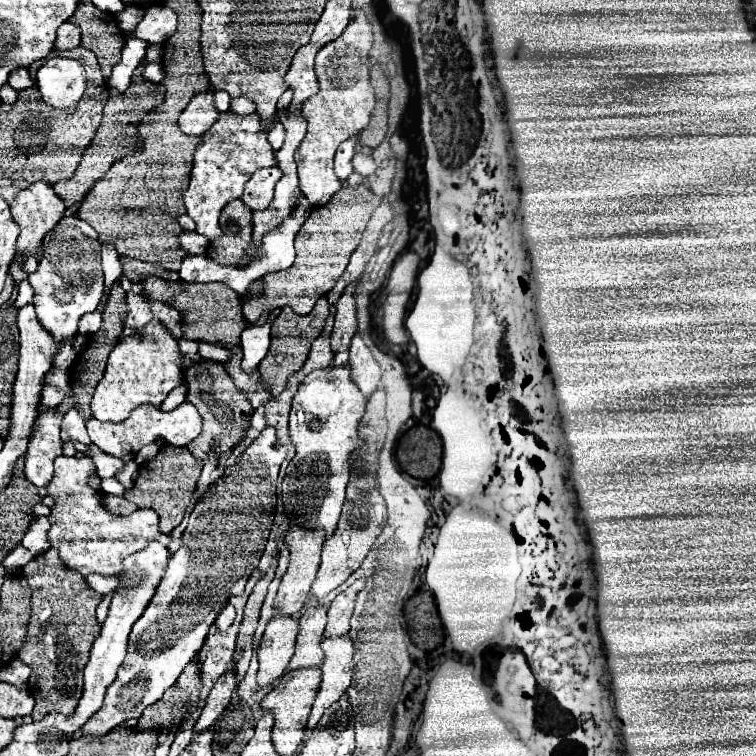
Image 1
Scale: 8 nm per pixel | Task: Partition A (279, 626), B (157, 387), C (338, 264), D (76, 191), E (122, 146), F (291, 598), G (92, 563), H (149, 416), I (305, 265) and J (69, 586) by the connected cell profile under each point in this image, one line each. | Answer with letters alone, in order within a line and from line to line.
A
B
C I
D E
F
G
H
J

